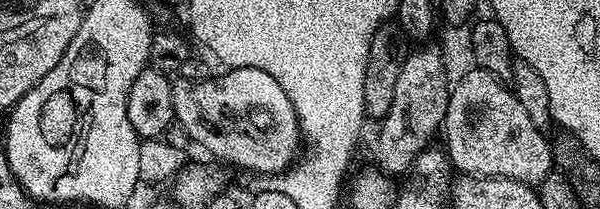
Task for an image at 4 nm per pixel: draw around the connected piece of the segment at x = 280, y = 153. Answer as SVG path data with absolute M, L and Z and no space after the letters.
M229 68L218 78L206 76L200 80L178 77L173 82L173 116L190 139L201 145L221 162L230 162L241 170L254 170L257 176L272 176L289 169L298 161L303 146L301 125L287 92L279 88L279 80L259 68Z

